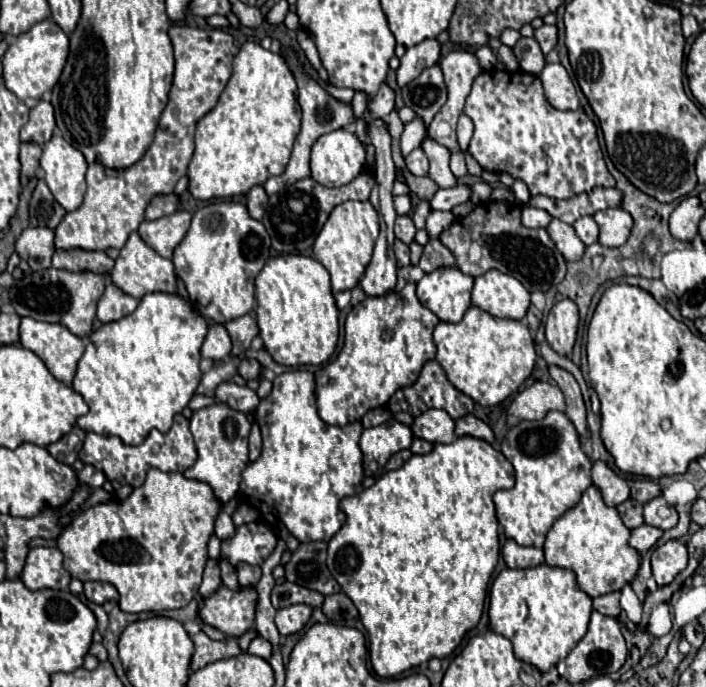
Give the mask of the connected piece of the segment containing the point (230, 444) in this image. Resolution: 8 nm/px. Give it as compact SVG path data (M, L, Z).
M215 403L209 407L203 407L199 411L193 411L191 417L191 433L197 445L197 461L191 465L183 475L187 479L203 481L209 487L213 487L215 499L225 505L229 499L233 499L239 491L241 483L241 471L247 465L247 437L251 431L251 421L245 413L231 409L225 403Z

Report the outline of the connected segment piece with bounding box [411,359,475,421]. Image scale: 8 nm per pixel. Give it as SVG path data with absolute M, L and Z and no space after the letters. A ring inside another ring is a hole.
M435 359L425 363L419 379L411 389L425 405L425 409L443 409L453 421L473 413L473 399L449 383L445 371Z

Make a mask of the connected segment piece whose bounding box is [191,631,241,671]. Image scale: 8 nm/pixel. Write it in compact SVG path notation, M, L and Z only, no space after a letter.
M203 631L193 635L193 645L195 645L195 653L191 657L191 671L199 671L209 663L229 659L229 657L235 657L241 653L235 639L227 639L225 643L211 641Z

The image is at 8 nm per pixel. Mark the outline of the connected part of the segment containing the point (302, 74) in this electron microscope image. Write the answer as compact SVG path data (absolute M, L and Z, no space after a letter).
M301 63L291 67L291 71L293 71L293 75L297 79L297 85L299 85L299 105L301 105L301 115L303 115L301 117L301 131L297 135L297 141L295 141L295 147L293 147L293 153L291 153L291 159L289 159L289 165L287 165L285 173L279 175L279 177L269 177L267 183L263 185L269 195L277 193L281 187L285 187L289 183L295 183L295 181L305 179L305 177L311 175L311 171L309 171L309 155L311 155L313 143L321 135L337 131L337 129L343 129L349 123L355 123L355 115L353 115L351 103L343 103L343 101L333 99L315 79L311 79L311 75L305 71L305 67Z

